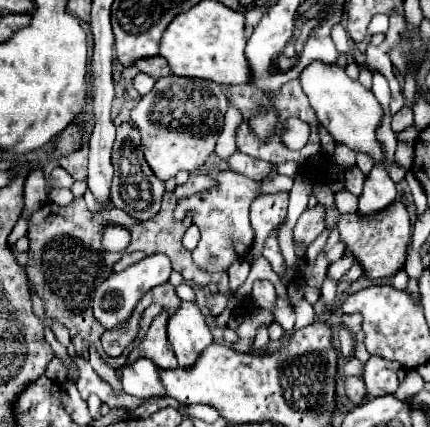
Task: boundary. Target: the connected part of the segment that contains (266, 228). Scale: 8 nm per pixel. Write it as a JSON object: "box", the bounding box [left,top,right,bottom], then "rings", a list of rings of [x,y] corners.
{"box":[252,192,288,258],"rings":[[[276,192],[276,194],[262,194],[258,200],[252,204],[252,226],[256,230],[256,240],[252,254],[258,258],[262,254],[264,240],[268,234],[284,222],[286,218],[286,208],[288,208],[288,192]]]}

